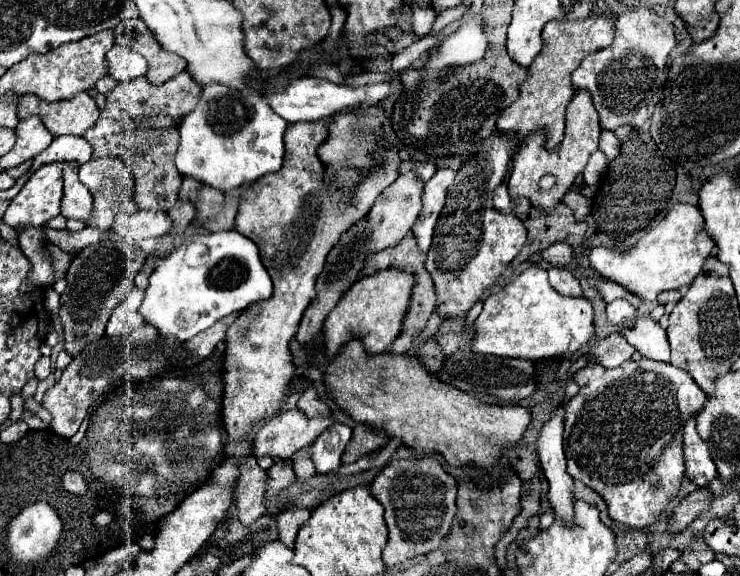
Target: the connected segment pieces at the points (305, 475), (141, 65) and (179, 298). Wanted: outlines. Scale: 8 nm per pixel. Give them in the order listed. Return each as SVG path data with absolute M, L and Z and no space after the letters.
M304 447L300 451L296 451L292 455L294 459L294 471L296 471L296 477L300 483L306 483L316 471L314 471L314 465L310 461L310 447Z
M118 43L106 53L106 59L108 59L108 71L118 83L142 77L142 75L146 75L146 69L148 69L148 65L140 53L132 51L124 45L118 45Z
M238 231L198 233L174 247L152 271L140 315L160 333L188 341L214 325L216 319L242 311L268 297L272 297L272 281L260 261L260 251L254 241Z

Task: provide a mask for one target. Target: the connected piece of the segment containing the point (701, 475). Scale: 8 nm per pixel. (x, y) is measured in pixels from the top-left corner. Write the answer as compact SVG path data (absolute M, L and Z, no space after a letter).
M690 417L684 425L684 459L686 459L686 477L698 487L704 487L716 475L716 465L710 457L708 445L700 439L696 431L694 417Z

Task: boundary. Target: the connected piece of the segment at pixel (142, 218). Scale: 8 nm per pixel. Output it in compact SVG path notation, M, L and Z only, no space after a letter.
M134 211L120 213L114 219L112 229L124 241L140 241L148 237L162 237L172 231L172 219L166 211Z

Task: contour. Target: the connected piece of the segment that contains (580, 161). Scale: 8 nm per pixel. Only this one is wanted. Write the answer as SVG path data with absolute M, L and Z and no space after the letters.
M576 91L574 99L568 105L568 125L562 143L556 149L546 149L546 133L534 131L522 139L508 177L508 193L512 197L528 197L536 209L550 211L556 203L560 203L562 195L570 189L576 175L584 171L590 155L598 149L600 139L600 123L598 113L592 105L592 97L588 91Z

